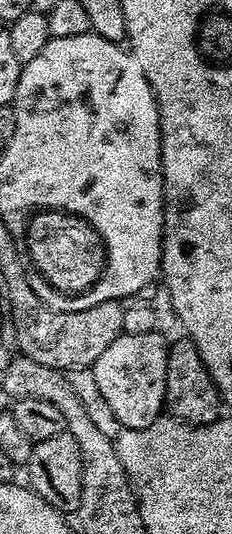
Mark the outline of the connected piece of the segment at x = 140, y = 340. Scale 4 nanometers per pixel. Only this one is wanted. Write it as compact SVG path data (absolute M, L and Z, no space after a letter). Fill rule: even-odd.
M157 331L147 334L127 334L122 332L121 336L99 355L99 359L91 366L95 381L103 393L104 399L110 404L118 423L127 429L145 429L152 421L162 416L165 404L165 380L167 379L167 363L169 355L168 340L160 337Z

